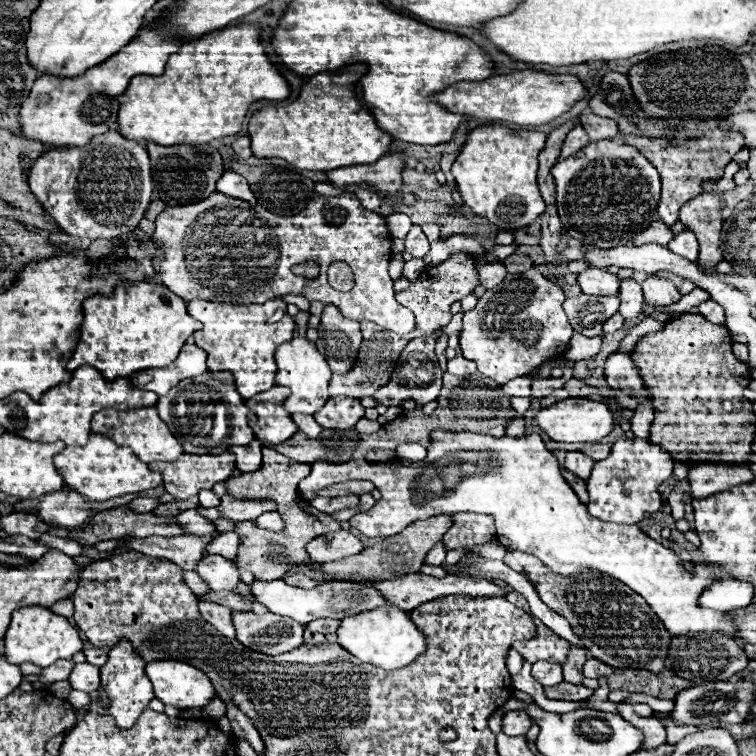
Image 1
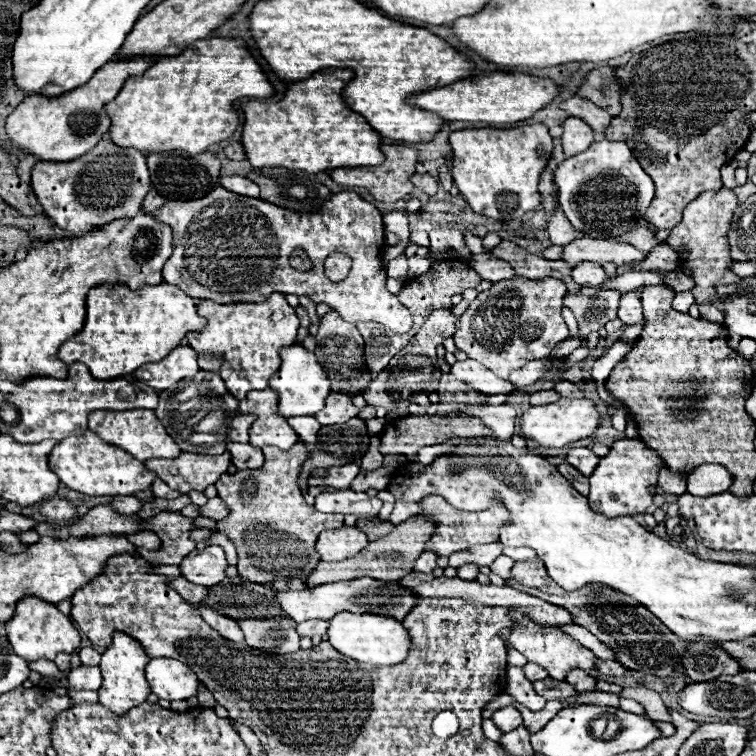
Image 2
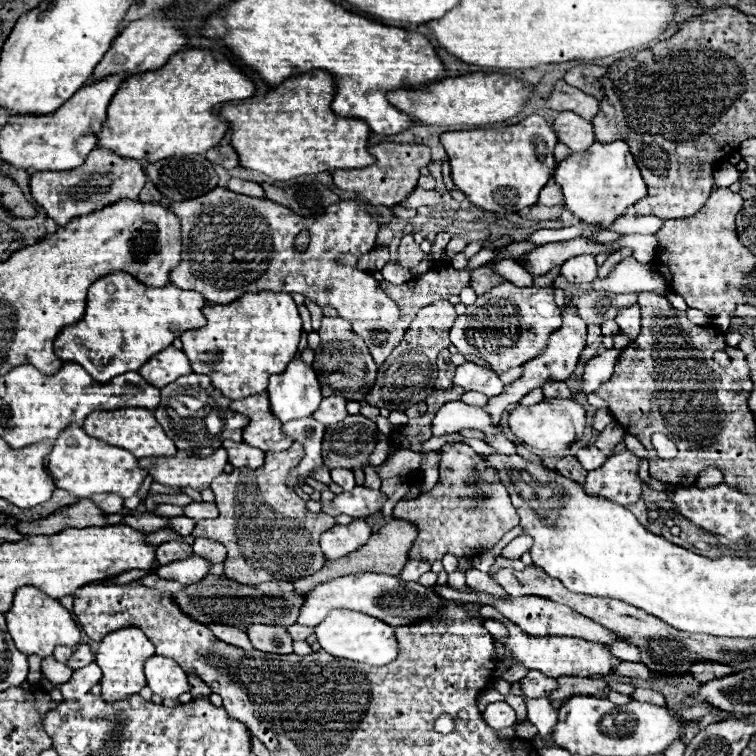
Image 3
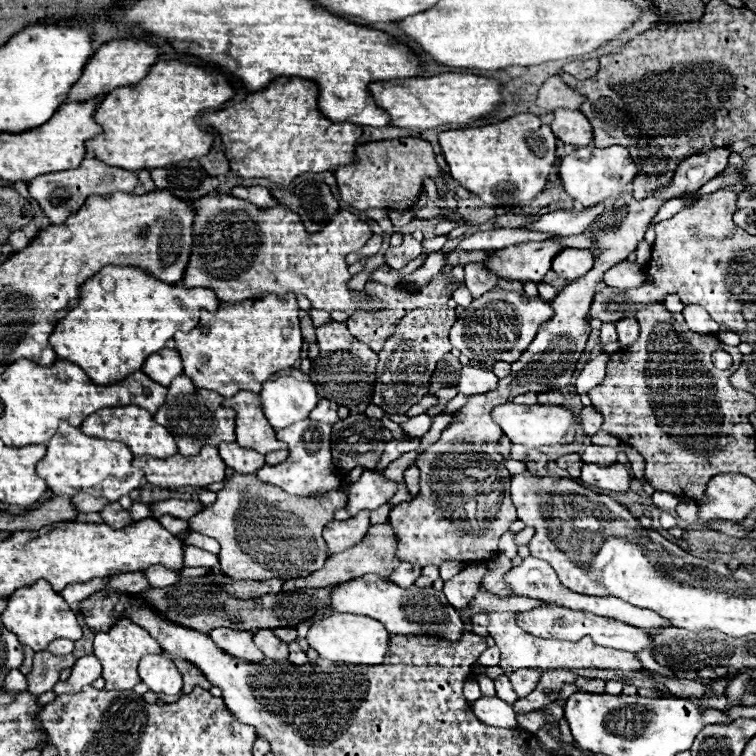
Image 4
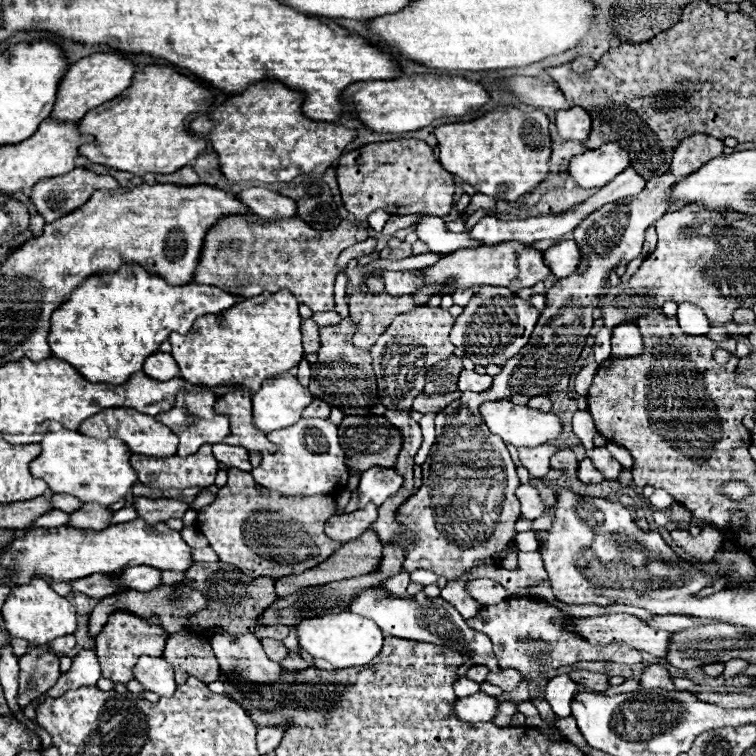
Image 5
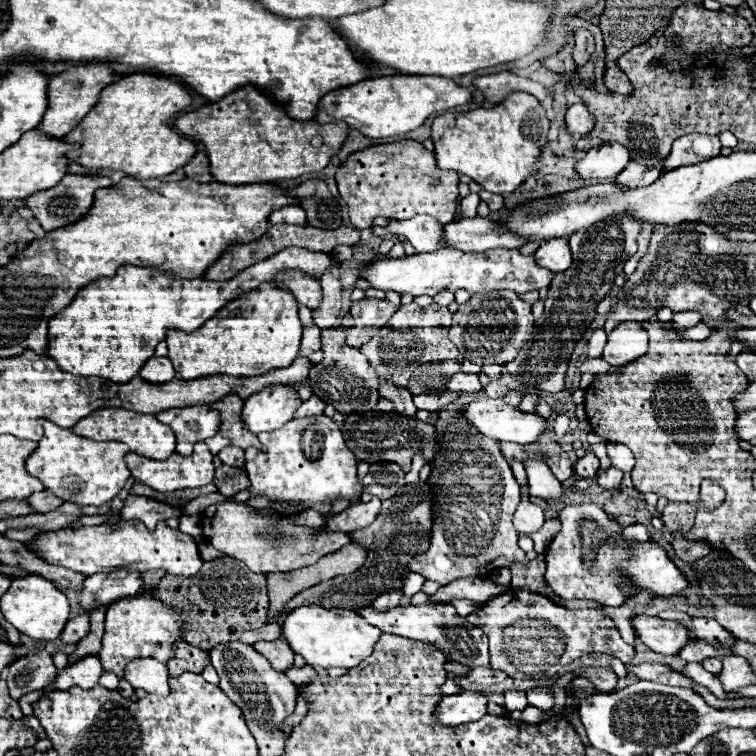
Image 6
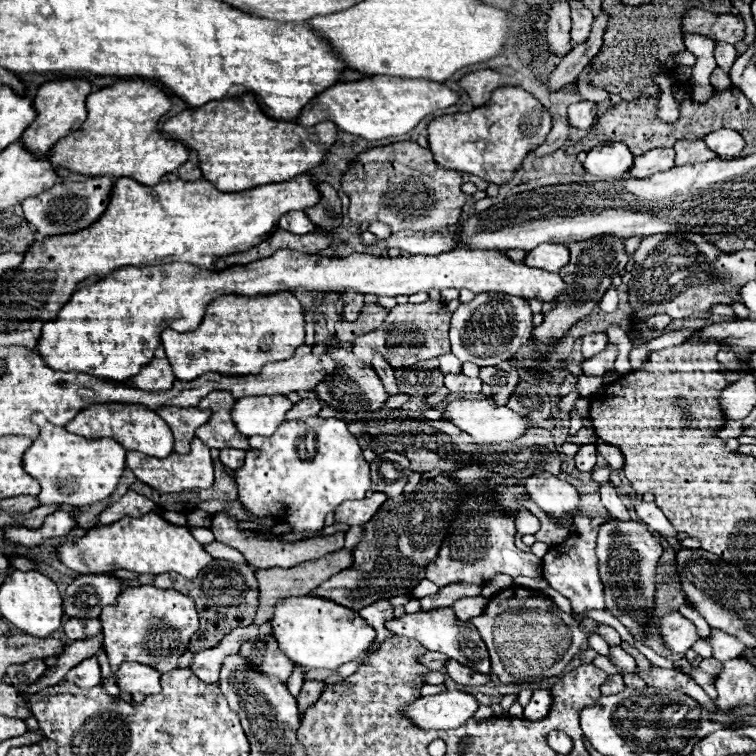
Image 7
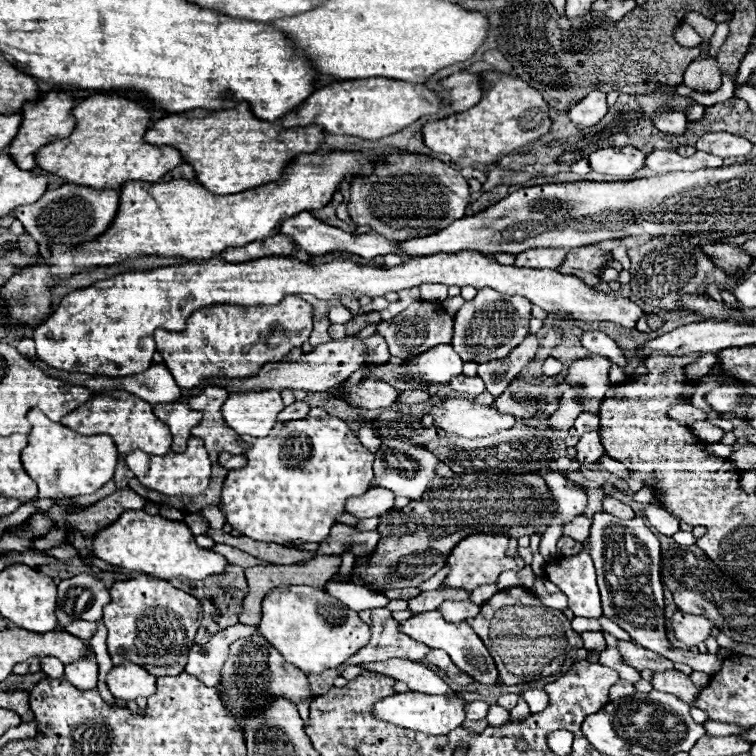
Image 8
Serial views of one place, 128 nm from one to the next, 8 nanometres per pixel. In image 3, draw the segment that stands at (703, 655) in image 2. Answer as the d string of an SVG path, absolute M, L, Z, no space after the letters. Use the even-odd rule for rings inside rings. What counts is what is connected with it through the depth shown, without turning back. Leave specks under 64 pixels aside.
M698 662L690 668L692 676L696 680L700 680L702 684L710 682L710 680L716 680L716 678L722 678L722 676L730 676L734 670L730 666L724 666L724 664L716 664L716 662Z

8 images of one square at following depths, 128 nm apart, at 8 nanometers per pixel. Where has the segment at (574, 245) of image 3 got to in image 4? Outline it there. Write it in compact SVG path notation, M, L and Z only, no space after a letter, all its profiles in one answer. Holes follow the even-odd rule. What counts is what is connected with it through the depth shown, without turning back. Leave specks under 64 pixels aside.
M524 242L520 246L508 246L504 250L494 250L482 264L486 270L504 280L518 282L542 282L550 270L552 258L566 246L558 242Z

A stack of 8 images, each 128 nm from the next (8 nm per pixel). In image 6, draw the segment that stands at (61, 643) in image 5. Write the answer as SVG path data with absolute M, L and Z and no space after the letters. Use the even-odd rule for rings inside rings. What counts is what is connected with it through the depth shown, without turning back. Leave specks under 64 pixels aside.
M82 614L82 616L76 616L76 618L68 620L66 628L62 630L62 640L70 642L70 644L76 644L84 636L88 636L88 632L90 632L90 616Z

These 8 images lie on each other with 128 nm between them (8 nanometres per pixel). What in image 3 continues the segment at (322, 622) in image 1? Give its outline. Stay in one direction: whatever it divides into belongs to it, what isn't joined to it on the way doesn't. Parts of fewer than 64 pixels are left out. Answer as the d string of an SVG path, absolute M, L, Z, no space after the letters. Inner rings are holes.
M292 624L292 626L286 626L288 634L294 638L294 640L306 640L310 634L314 634L314 628L304 628L300 624Z

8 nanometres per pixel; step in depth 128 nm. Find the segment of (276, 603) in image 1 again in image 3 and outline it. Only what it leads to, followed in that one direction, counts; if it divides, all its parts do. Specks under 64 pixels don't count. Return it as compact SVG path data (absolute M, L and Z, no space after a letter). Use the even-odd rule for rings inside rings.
M350 574L306 592L306 602L300 608L298 624L314 628L330 614L330 610L354 610L380 618L382 622L396 628L396 626L416 624L440 612L442 608L444 608L444 598L440 598L432 588L426 588L418 582L402 582L400 578L388 574Z

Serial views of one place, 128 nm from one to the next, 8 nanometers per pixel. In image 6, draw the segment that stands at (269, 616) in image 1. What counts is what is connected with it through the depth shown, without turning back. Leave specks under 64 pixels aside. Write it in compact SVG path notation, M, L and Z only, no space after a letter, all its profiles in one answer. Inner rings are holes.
M282 638L272 640L272 642L254 642L252 646L274 666L274 670L286 672L294 664L294 652Z

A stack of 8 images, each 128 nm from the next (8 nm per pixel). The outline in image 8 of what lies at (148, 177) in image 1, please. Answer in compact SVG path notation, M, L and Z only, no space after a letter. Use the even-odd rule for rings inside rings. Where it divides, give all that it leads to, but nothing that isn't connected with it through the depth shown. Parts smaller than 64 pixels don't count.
M64 184L56 190L48 190L38 202L24 204L14 210L14 216L22 222L24 230L40 246L80 246L102 236L116 218L120 194L116 190L92 190L84 186Z

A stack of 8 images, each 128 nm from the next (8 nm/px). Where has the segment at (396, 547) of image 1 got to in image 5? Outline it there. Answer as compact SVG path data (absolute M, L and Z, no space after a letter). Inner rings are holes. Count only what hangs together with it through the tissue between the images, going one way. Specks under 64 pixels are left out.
M366 530L360 538L354 538L352 542L346 542L340 550L336 550L322 564L302 572L302 574L296 574L296 576L282 576L282 578L278 578L276 580L276 594L278 594L278 598L282 598L282 596L288 596L288 594L294 594L300 588L306 588L306 586L320 586L320 584L328 584L328 582L336 582L336 580L356 578L356 576L368 574L368 572L376 570L380 558L382 558L382 544L376 538L374 530Z

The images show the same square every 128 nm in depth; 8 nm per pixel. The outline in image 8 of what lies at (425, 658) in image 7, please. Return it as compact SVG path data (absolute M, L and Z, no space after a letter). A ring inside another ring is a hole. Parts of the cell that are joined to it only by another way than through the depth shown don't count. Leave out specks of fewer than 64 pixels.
M372 608L362 610L360 618L370 626L372 638L368 646L358 650L354 658L348 658L344 666L360 666L362 662L384 662L390 658L404 658L404 660L424 660L428 654L428 646L400 634L398 622L392 618L390 610L386 608Z

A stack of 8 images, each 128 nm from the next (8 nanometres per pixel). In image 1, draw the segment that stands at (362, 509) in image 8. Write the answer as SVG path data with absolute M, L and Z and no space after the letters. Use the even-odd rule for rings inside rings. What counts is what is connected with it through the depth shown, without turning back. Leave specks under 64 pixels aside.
M338 530L332 534L324 534L320 538L314 538L306 546L312 562L324 564L324 562L336 562L348 556L354 556L364 550L362 542L348 530Z

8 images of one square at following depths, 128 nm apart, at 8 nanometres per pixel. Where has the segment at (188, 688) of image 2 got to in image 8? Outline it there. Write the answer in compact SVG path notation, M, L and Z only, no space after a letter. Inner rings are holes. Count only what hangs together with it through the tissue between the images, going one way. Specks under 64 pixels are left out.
M122 662L120 666L114 666L108 672L106 686L114 698L128 702L152 696L156 692L156 678L148 674L142 666L136 666L132 662Z

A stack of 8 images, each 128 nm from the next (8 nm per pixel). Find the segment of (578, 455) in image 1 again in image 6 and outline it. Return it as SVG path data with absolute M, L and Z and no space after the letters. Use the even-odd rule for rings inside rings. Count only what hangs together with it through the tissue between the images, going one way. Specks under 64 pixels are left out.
M614 466L608 468L606 472L602 472L602 474L596 478L598 486L604 488L604 490L616 490L616 488L620 486L620 480L622 480L622 472L616 470Z

